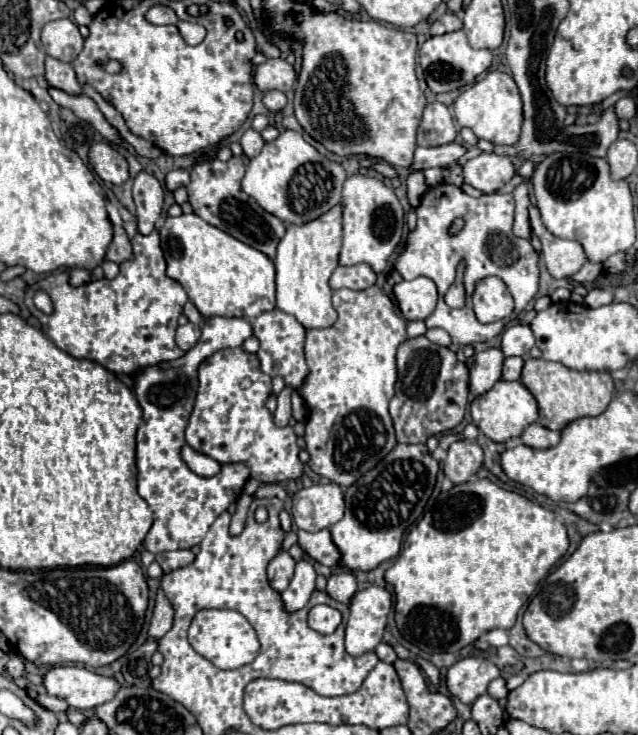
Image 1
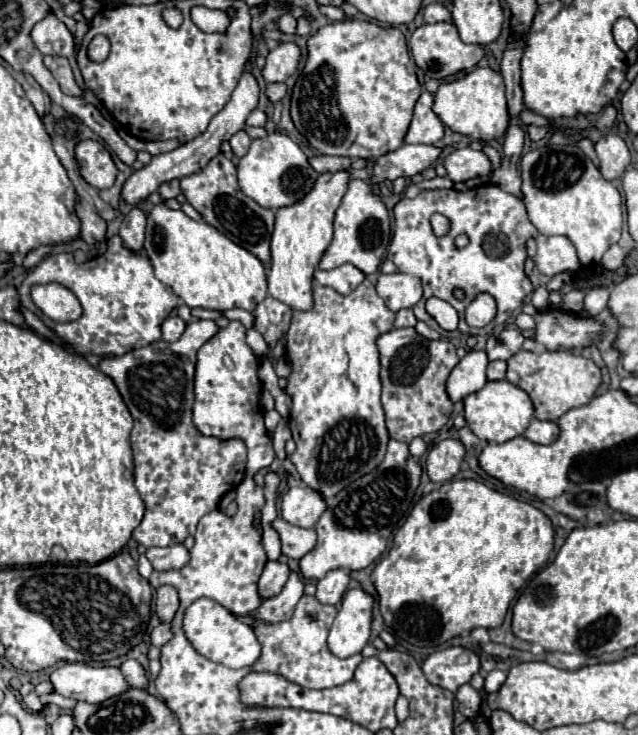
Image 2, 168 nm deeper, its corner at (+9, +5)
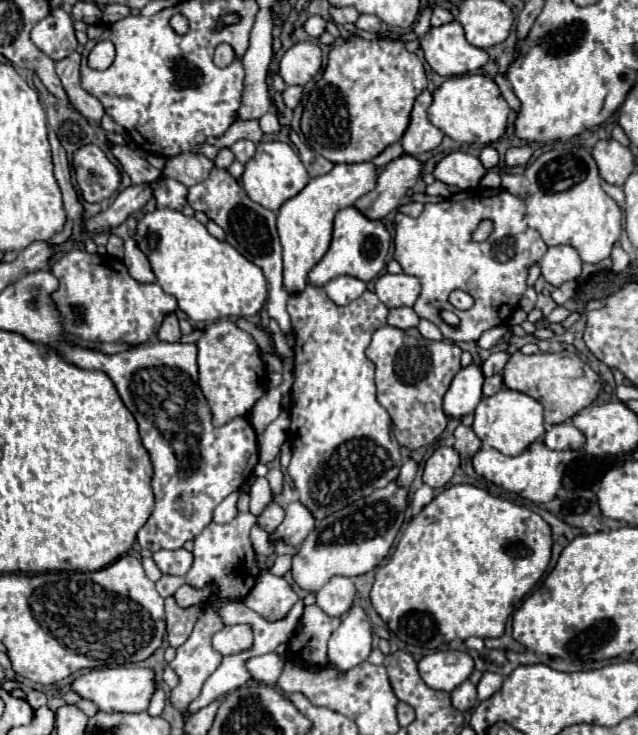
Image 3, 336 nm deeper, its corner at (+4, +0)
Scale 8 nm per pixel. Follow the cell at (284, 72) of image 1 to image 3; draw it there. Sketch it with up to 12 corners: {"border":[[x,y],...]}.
{"border":[[296,42],[280,60],[286,84],[304,86],[322,68],[314,42]]}

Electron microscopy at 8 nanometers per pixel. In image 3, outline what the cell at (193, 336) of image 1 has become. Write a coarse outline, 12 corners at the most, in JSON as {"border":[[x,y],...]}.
{"border":[[176,314],[162,322],[158,338],[162,342],[180,342]]}

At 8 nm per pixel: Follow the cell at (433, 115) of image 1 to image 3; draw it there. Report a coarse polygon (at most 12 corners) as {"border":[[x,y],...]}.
{"border":[[424,90],[414,102],[410,126],[400,142],[406,154],[434,150],[444,134],[432,126],[426,110],[432,94]]}

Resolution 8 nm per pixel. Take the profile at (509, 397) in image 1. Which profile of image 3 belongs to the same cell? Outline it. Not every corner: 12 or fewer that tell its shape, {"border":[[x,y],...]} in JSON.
{"border":[[502,388],[474,412],[476,436],[506,456],[544,436],[542,406]]}

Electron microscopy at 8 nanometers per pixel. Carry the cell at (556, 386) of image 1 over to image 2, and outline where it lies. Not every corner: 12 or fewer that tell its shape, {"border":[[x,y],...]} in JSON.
{"border":[[517,351],[509,383],[535,417],[587,405],[601,371],[573,351]]}

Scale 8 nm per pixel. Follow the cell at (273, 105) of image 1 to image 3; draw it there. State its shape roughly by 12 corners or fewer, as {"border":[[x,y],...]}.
{"border":[[286,86],[284,104],[296,108],[302,96],[302,86]]}

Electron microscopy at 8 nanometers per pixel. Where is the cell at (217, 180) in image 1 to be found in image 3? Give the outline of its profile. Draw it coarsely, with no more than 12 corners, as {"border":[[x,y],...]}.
{"border":[[226,168],[190,186],[188,204],[264,272],[268,316],[290,336],[276,212]]}

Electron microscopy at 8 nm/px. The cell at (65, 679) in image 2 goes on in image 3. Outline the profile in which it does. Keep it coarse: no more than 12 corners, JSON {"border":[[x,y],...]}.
{"border":[[94,668],[70,684],[102,712],[144,712],[148,668]]}

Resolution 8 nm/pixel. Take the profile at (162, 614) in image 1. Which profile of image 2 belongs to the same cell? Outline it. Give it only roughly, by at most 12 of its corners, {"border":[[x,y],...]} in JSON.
{"border":[[157,589],[157,615],[171,621],[179,609],[177,589]]}

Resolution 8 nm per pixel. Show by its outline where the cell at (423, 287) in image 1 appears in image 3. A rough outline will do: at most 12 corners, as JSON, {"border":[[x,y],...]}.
{"border":[[384,274],[374,292],[388,308],[414,306],[420,280]]}

